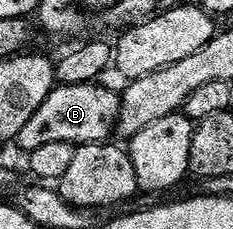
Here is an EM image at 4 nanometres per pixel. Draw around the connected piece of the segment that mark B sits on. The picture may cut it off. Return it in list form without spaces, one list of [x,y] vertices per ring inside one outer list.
[[[102,83],[82,84],[81,86],[69,86],[59,84],[41,102],[37,114],[25,122],[25,130],[21,130],[17,141],[18,147],[24,148],[24,153],[29,154],[33,150],[41,150],[41,146],[50,146],[53,142],[65,142],[66,144],[101,144],[112,139],[119,123],[120,93],[110,92],[102,88]]]

